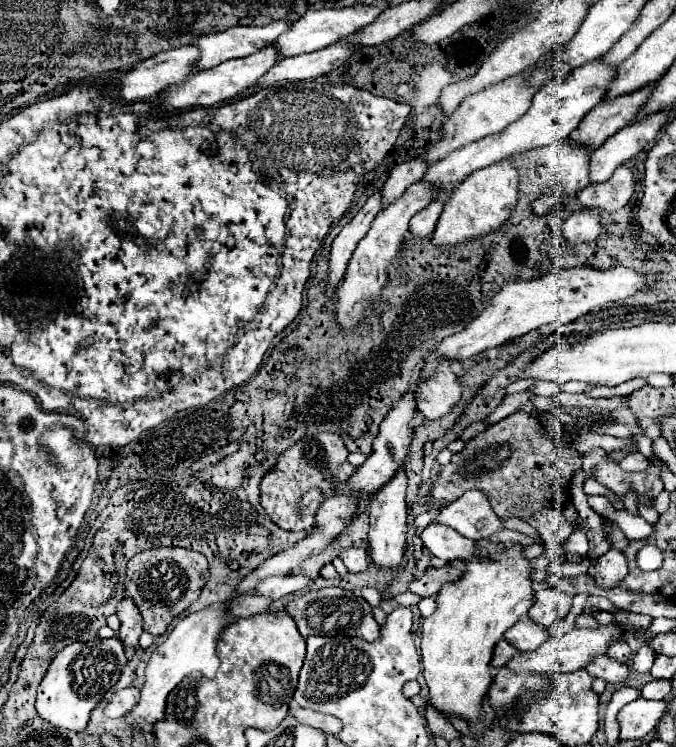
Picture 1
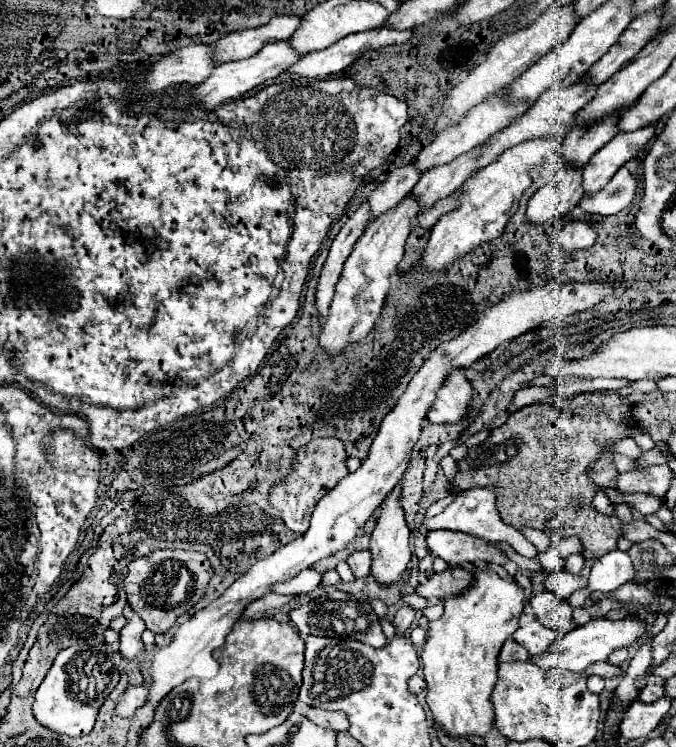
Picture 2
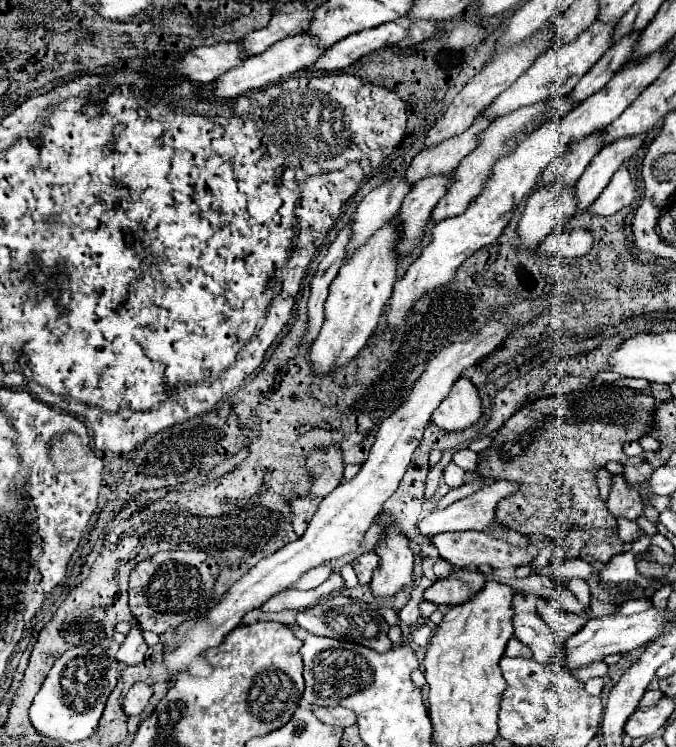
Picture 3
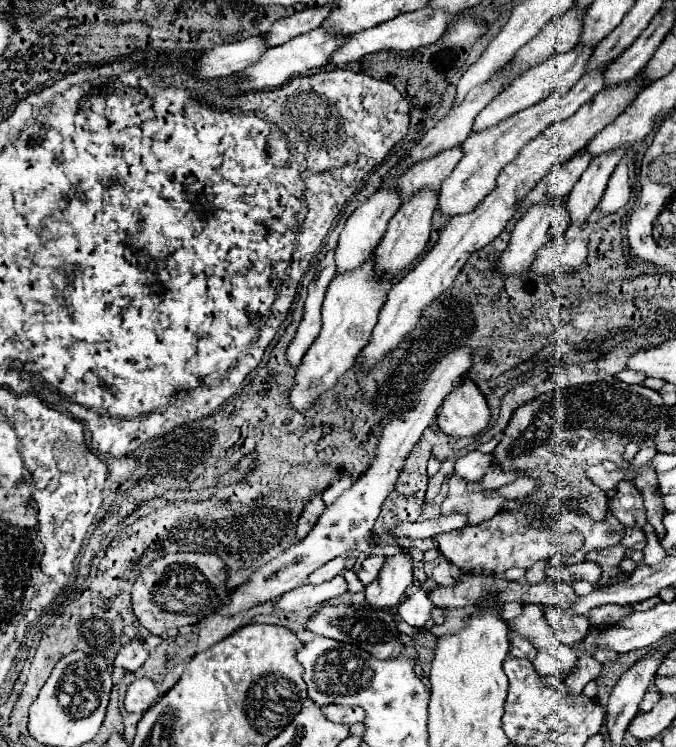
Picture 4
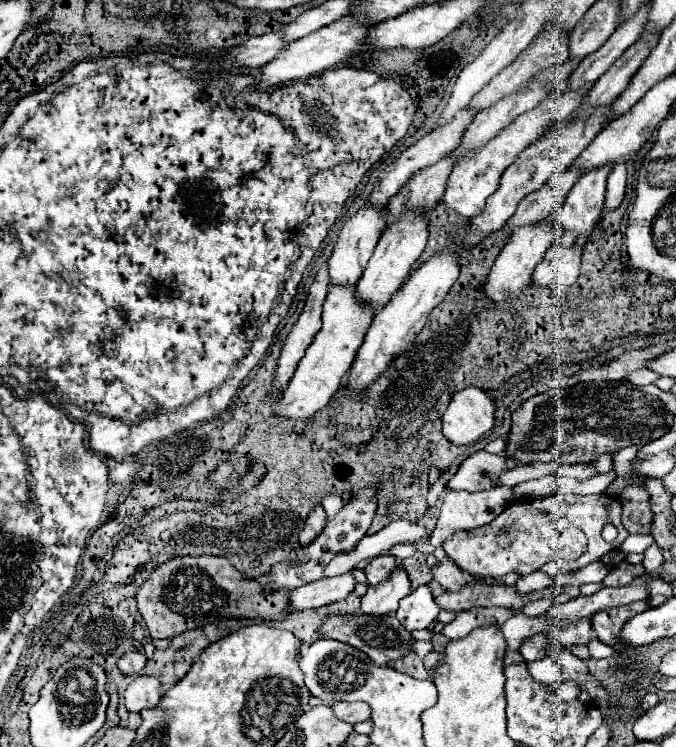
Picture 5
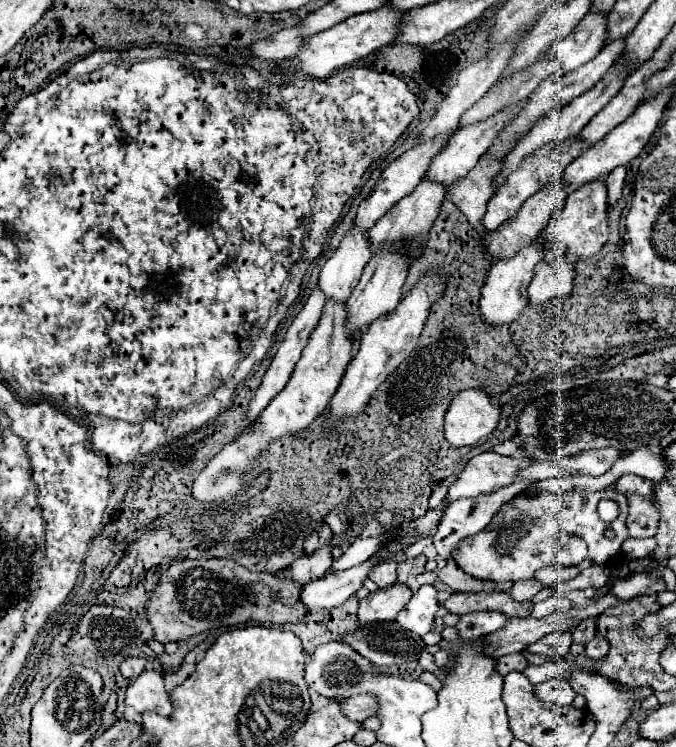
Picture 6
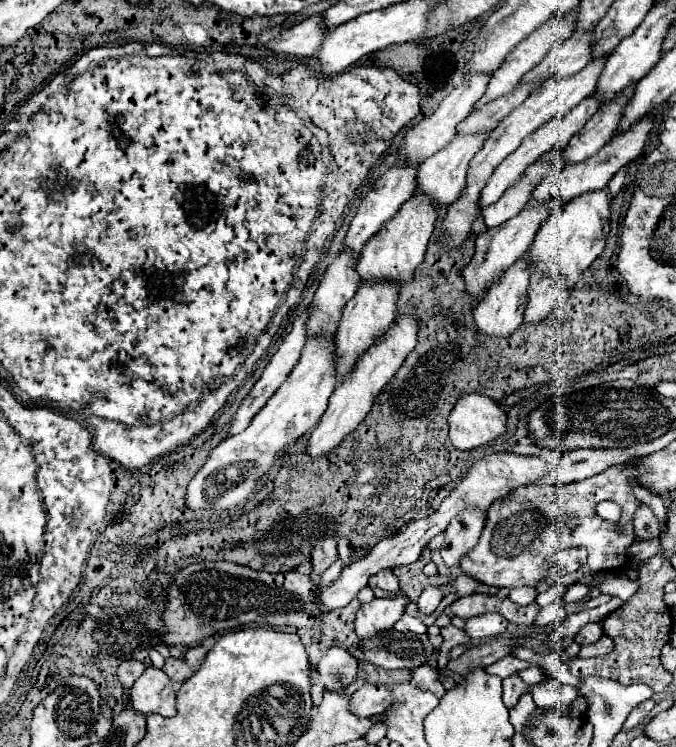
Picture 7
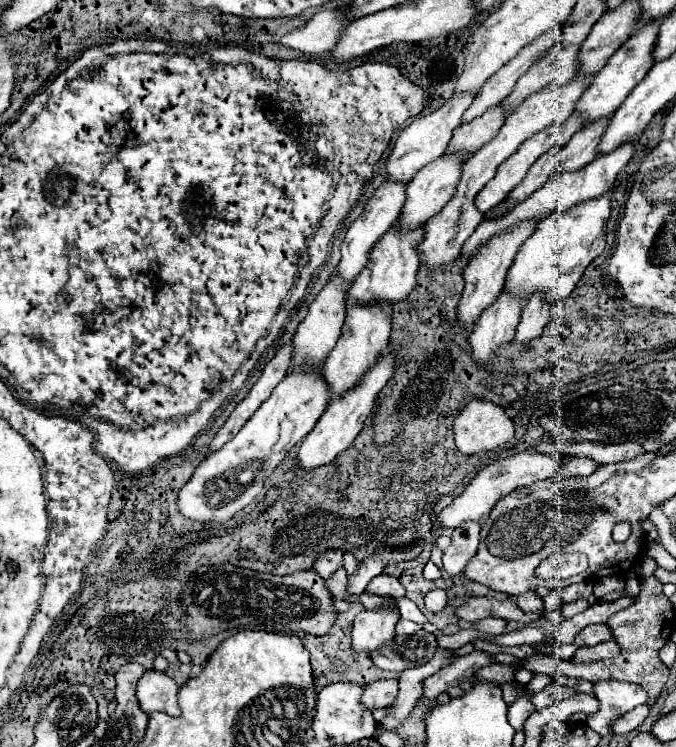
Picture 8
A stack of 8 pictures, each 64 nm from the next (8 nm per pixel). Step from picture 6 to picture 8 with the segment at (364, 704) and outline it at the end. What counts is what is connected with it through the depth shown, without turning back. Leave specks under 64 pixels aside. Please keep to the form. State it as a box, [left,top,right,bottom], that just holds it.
[364,680,398,710]

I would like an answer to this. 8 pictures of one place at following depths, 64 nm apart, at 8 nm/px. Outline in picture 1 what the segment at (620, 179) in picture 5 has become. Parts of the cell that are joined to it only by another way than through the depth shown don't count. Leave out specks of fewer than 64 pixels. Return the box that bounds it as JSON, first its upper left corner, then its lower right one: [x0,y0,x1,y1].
[578,166,636,214]

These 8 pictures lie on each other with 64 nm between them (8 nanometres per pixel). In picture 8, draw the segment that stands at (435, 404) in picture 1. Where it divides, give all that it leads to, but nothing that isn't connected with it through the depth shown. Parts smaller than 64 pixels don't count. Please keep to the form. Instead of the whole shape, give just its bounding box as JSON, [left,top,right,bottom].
[454,400,514,454]

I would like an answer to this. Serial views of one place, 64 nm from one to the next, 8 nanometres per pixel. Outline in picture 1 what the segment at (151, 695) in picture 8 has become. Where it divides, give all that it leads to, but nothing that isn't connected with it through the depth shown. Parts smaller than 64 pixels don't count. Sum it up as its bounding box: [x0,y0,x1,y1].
[106,688,140,718]

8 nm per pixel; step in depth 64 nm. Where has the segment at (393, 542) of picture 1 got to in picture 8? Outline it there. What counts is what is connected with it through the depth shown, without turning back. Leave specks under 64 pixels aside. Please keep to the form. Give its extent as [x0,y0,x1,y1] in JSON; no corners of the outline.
[352,610,398,656]

